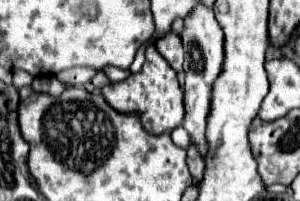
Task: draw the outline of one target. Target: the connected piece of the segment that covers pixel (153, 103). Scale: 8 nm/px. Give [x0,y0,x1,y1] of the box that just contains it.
[101,45,183,135]

